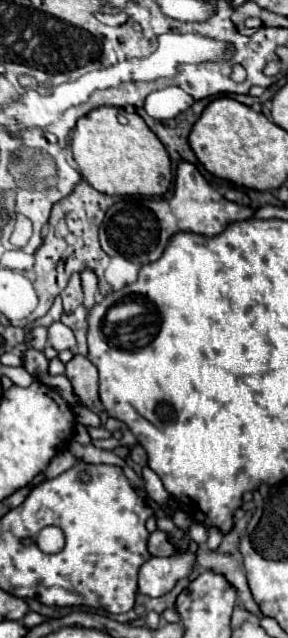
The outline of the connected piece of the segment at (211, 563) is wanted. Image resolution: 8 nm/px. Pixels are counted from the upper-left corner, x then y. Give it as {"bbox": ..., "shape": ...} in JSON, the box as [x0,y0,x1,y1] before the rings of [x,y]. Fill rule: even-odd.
{"bbox":[197,548,261,616],"shape":[[[199,548],[197,564],[207,568],[207,570],[213,570],[213,572],[223,572],[227,576],[227,580],[231,580],[231,584],[235,584],[235,588],[239,592],[241,606],[245,610],[249,610],[253,616],[261,616],[253,596],[249,594],[249,586],[247,586],[243,568],[241,568],[241,564],[231,554],[219,554],[219,552],[211,552],[207,548]]]}

